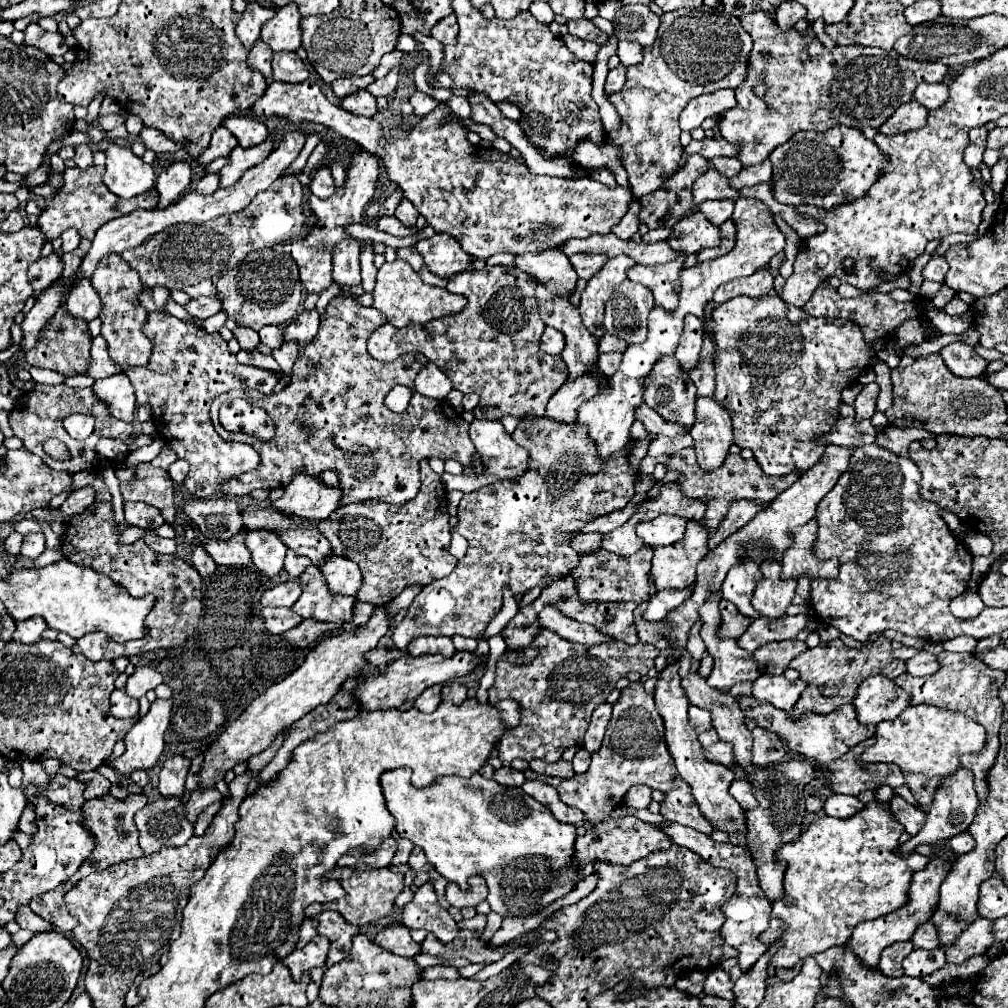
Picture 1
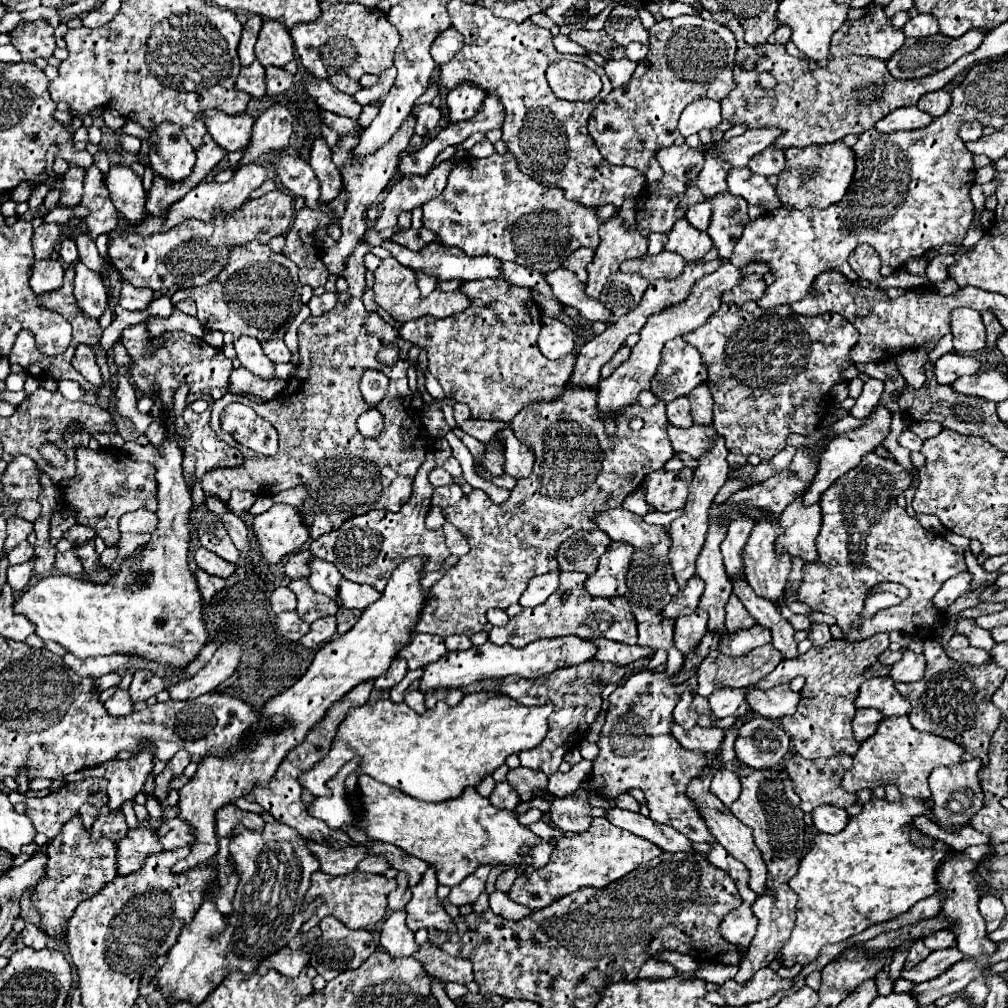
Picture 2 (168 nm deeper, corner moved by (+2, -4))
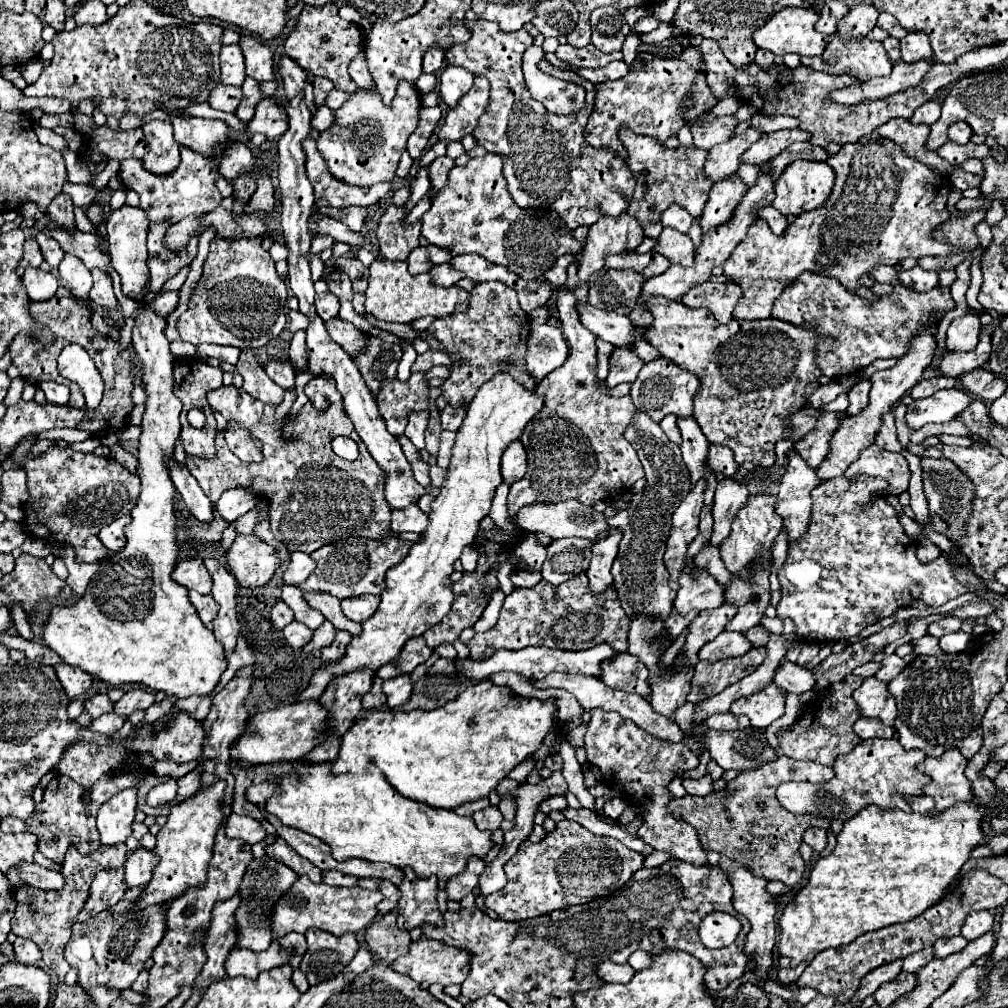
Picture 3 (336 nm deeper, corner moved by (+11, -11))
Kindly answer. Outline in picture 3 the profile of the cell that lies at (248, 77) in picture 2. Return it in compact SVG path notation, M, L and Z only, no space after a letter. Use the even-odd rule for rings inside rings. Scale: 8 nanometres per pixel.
M217 85L209 95L209 105L219 111L235 113L241 103L241 87L235 85Z

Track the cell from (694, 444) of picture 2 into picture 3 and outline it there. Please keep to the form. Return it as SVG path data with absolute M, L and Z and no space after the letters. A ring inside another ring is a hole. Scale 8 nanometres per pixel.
M709 445L709 455L707 455L707 469L717 473L723 471L727 477L731 477L737 471L737 463L733 459L733 453L729 447L723 445Z

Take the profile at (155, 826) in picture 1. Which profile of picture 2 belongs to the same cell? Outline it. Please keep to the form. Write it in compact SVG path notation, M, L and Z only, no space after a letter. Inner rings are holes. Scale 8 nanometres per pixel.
M140 824L136 830L128 830L128 836L118 844L118 876L126 876L142 868L144 860L162 852L156 830Z

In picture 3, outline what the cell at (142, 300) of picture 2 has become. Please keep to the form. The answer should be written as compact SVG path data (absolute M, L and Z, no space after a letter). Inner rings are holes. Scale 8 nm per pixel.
M93 269L93 287L89 291L91 301L99 307L103 307L105 311L113 311L117 307L117 297L113 295L113 283L111 283L111 275Z

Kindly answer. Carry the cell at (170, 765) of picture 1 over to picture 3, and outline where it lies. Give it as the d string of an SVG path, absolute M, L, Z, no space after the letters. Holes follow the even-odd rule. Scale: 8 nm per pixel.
M163 759L163 761L157 761L155 767L153 767L153 773L157 777L179 777L179 775L185 775L189 771L193 771L199 764L199 761L190 761L187 763L169 763L169 759Z

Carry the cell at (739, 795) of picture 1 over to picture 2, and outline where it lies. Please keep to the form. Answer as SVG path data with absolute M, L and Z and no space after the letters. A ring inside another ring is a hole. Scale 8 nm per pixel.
M728 768L718 770L718 772L712 774L710 792L714 792L714 796L716 796L722 804L730 806L730 804L740 796L740 780L738 780L738 776L736 776L732 770L728 770Z

